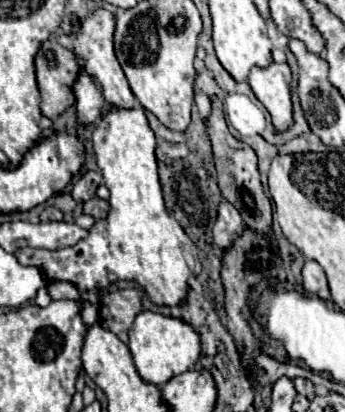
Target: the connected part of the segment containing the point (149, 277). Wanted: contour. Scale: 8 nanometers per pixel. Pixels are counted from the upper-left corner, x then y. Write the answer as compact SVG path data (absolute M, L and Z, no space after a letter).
M106 106L106 112L102 114L102 120L96 124L92 132L94 142L94 154L96 164L102 170L102 176L106 180L106 188L110 190L110 212L104 220L98 220L90 232L88 238L80 240L76 246L60 248L60 250L36 250L36 248L20 248L16 250L16 258L26 266L40 266L46 280L66 280L78 286L80 292L88 290L104 290L112 286L116 280L134 280L144 288L144 294L152 304L158 306L176 306L184 302L184 294L188 294L188 278L190 274L200 274L202 266L198 260L198 250L194 242L182 232L180 224L166 212L164 200L162 200L162 188L158 182L158 166L154 158L154 132L148 126L146 114L142 106L136 106L132 110Z

